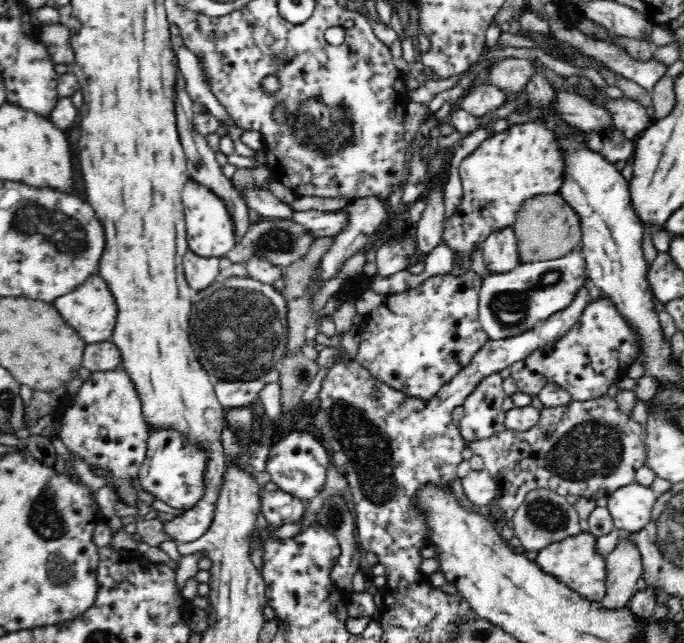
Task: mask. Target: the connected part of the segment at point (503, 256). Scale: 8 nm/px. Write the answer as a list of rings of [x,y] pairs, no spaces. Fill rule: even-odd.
[[[513,225],[490,231],[481,244],[483,262],[488,272],[504,272],[516,267],[515,260],[519,256],[517,244],[518,237]]]

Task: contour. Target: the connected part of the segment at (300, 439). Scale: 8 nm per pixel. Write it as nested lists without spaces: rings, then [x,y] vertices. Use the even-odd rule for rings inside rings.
[[[287,432],[271,443],[266,470],[280,489],[304,500],[316,498],[328,478],[330,460],[322,443],[310,432]]]

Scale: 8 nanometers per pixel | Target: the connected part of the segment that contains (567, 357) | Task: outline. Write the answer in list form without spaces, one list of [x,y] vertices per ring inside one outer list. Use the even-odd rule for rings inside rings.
[[[597,297],[590,304],[587,304],[579,321],[564,337],[564,339],[540,348],[534,355],[528,356],[520,363],[510,366],[511,377],[516,381],[520,391],[538,395],[546,384],[555,384],[570,392],[575,401],[584,402],[602,398],[610,386],[626,375],[627,369],[635,362],[635,356],[638,352],[635,336],[623,318],[619,316],[613,302],[608,297]]]

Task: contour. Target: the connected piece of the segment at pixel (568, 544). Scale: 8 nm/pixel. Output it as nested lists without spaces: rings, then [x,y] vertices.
[[[581,532],[576,537],[569,537],[540,548],[536,552],[534,562],[546,575],[553,577],[582,600],[594,603],[602,598],[606,582],[606,564],[594,551],[594,537],[589,532]]]

